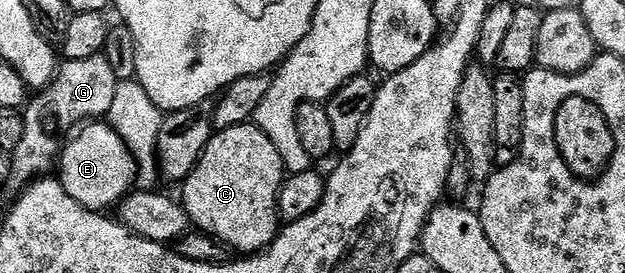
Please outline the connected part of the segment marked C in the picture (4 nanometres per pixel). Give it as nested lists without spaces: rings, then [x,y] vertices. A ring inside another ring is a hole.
[[[255,123],[233,126],[224,132],[216,131],[205,146],[197,166],[182,181],[181,203],[192,225],[206,236],[214,236],[239,254],[261,252],[273,243],[279,234],[279,191],[285,179],[283,159],[277,146]]]

